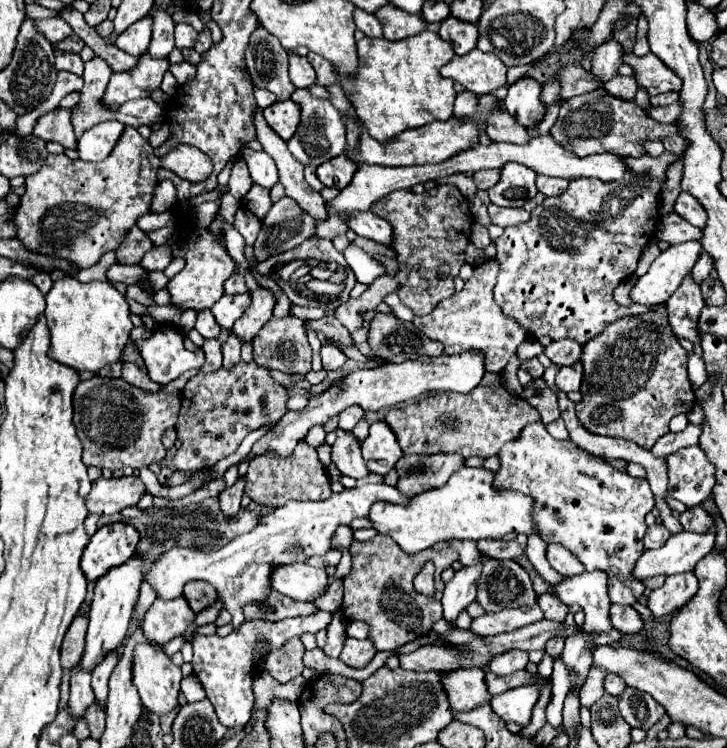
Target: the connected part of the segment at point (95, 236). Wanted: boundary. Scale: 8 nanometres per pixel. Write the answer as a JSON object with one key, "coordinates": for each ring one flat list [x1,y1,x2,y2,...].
{"coordinates":[[126,127,116,149,98,163,86,163,82,159,68,159,66,155,48,155,44,165,26,177,26,193,20,197,20,205,14,213,16,239,34,253,56,257,68,261,74,269,86,269,100,261,100,257,124,239,124,233,136,223,136,219,144,213,150,213,150,201,156,187,156,169,160,167,160,159,152,153,150,143,134,129]]}

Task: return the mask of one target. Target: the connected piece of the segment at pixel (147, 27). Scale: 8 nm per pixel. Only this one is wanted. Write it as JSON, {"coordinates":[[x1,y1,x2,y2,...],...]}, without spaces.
{"coordinates":[[149,15,130,25,124,33,118,35,118,49,126,51,128,55,140,57,148,49,151,41,151,27,153,20]]}

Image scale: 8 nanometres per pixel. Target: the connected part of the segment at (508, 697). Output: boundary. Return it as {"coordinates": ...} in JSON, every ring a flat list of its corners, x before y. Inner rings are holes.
{"coordinates":[[528,683,528,685,508,689,502,695,494,695,490,701,490,707,498,717,512,719,526,727,530,723,532,707,538,701,538,695,540,695,540,685]]}

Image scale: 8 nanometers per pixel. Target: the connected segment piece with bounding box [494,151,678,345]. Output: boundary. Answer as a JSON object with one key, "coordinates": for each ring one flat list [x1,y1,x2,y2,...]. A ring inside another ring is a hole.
{"coordinates":[[664,151,660,157,644,155,644,177,628,173,624,179,608,183,592,179,572,181,562,195,544,199,544,203,530,213,530,221,506,227,502,237,494,241,496,261,500,265,494,299,504,315,516,319,534,339,548,335,552,340,574,339,580,345,586,345,592,337,600,335,616,319,640,315,644,307,620,307,612,299,612,291,620,281,634,273,642,249,654,237,656,221,660,219,656,197,666,181,666,169,674,159,678,157,670,151]]}

